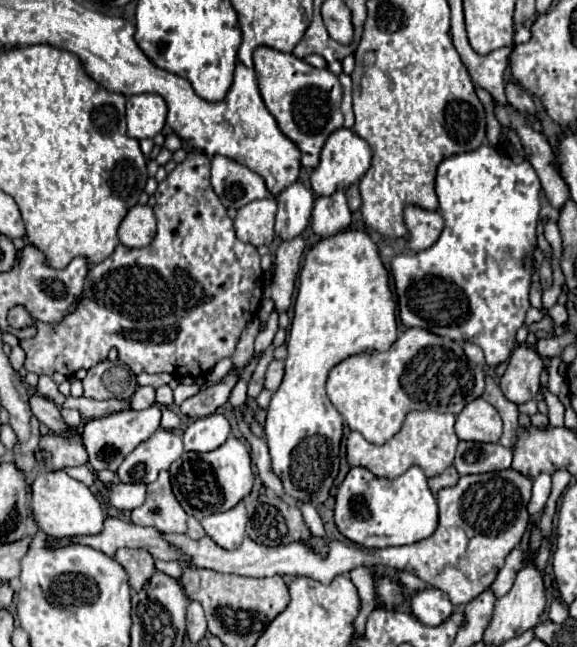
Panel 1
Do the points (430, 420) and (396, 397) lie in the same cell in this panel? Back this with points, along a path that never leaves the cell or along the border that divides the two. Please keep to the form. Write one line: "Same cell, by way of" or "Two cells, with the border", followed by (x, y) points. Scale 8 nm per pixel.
Two cells, with the border (389, 440), (393, 439), (394, 435), (400, 432), (406, 415), (409, 415), (412, 411), (431, 409), (440, 413), (451, 413), (455, 416)

